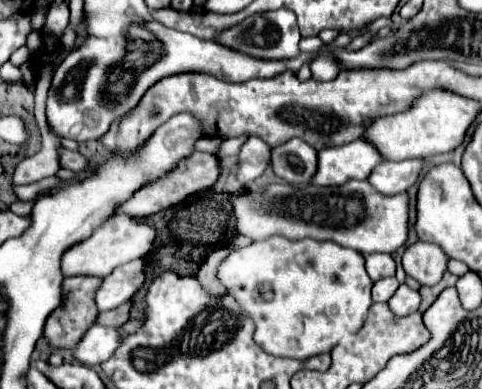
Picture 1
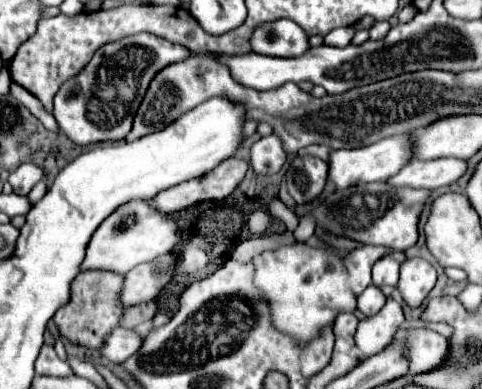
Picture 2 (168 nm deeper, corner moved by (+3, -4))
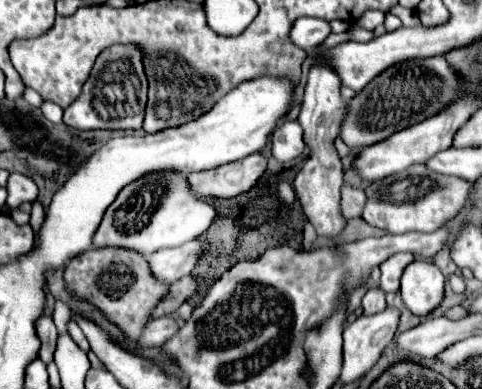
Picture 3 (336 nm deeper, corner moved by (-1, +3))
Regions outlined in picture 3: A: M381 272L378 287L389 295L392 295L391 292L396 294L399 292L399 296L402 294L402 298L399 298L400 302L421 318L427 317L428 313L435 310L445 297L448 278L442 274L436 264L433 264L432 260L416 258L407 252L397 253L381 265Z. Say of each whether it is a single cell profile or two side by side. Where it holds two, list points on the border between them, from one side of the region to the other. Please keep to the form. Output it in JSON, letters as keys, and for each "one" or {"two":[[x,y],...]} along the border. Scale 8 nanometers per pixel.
{"A":{"two":[[416,258],[401,273],[399,291]]}}

